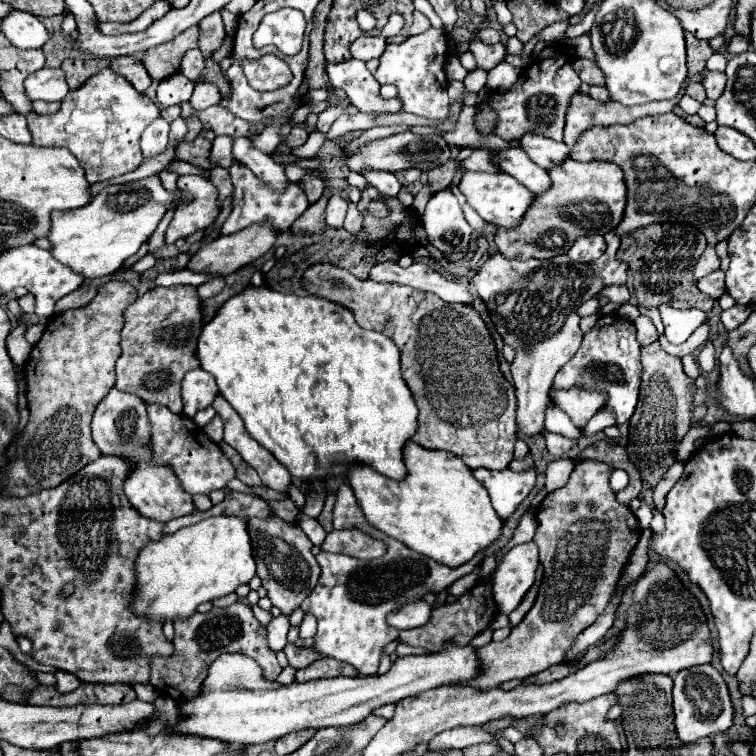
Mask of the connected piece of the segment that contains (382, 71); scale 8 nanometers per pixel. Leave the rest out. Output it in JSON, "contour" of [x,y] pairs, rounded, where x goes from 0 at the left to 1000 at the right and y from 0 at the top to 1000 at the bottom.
{"contour":[[[569,37],[558,45],[542,48],[532,58],[513,58],[503,74],[503,87],[495,103],[503,111],[521,111],[526,116],[526,132],[534,148],[553,151],[566,159],[587,159],[595,146],[593,135],[593,106],[590,106],[590,79],[595,74],[595,56],[587,37]]]}

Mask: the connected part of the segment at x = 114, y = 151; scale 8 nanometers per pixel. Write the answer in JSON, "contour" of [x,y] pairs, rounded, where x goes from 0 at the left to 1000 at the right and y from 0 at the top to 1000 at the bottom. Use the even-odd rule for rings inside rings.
{"contour":[[[138,90],[119,101],[106,116],[93,119],[77,148],[66,153],[42,148],[37,153],[37,172],[45,193],[90,196],[122,243],[161,233],[188,217],[185,177],[209,153],[212,146],[196,127],[180,122],[169,106],[153,101],[146,90]]]}

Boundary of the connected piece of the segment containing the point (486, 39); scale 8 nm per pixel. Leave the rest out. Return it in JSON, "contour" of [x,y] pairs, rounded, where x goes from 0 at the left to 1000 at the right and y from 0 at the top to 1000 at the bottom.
{"contour":[[[643,34],[643,37],[638,37],[638,40],[632,42],[632,50],[635,50],[640,58],[659,58],[659,56],[661,56],[661,42],[653,40],[653,37],[648,37],[648,34]]]}

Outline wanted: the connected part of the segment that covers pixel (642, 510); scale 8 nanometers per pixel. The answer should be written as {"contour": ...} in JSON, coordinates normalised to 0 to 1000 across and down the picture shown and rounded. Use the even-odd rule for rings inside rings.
{"contour":[[[849,661],[849,669],[839,677],[841,685],[844,685],[844,693],[847,698],[857,698],[860,696],[860,688],[862,688],[862,672]]]}

